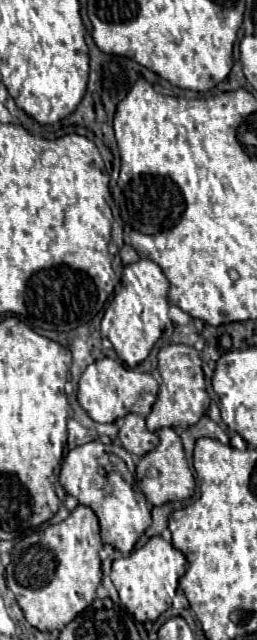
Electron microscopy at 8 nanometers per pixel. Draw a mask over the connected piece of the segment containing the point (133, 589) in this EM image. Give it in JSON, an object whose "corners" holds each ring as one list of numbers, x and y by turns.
{"corners":[[151,537,141,549,135,549,129,557,121,557,113,561,111,581,119,593,121,603,133,613,133,617,141,623,155,621,161,613,171,607,176,595,179,579,187,568,187,560,181,551,177,551,163,537]]}

